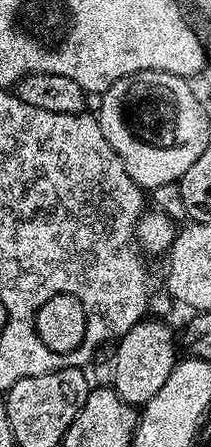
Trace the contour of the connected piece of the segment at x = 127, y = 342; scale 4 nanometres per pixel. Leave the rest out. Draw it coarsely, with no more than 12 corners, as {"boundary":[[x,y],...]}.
{"boundary":[[144,320],[118,339],[113,389],[146,406],[173,372],[174,334]]}

